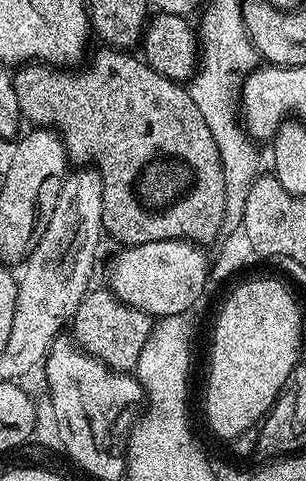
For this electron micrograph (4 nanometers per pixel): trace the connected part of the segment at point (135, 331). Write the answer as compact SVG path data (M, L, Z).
M110 289L95 290L88 290L83 304L75 315L73 338L84 351L115 371L134 372L137 361L141 357L141 349L145 349L145 341L149 341L151 336L152 316L121 302Z

